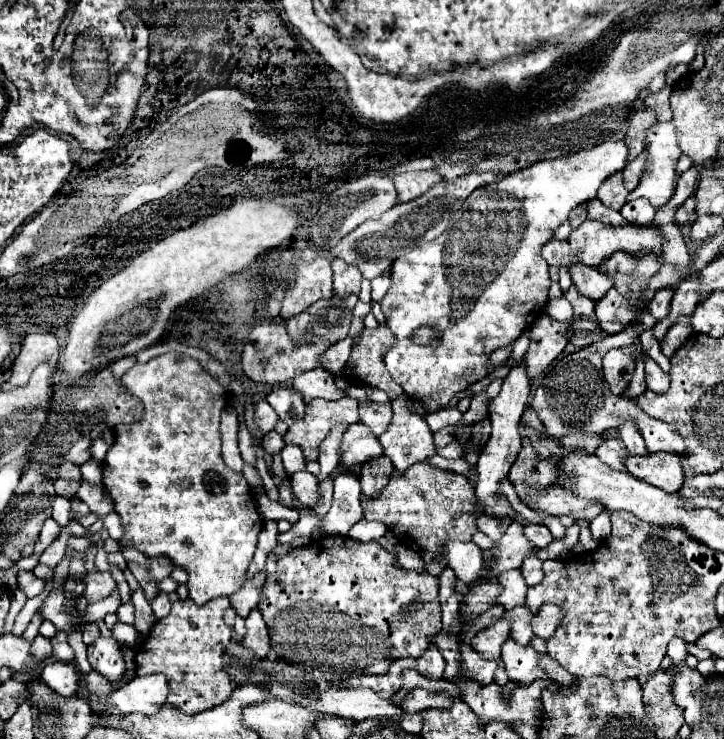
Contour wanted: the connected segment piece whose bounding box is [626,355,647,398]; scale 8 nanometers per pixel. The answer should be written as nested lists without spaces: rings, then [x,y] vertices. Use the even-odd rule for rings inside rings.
[[[641,355],[639,359],[636,360],[636,368],[629,384],[629,387],[626,391],[626,396],[628,398],[637,397],[646,391],[646,382],[644,377],[644,360],[645,355]]]

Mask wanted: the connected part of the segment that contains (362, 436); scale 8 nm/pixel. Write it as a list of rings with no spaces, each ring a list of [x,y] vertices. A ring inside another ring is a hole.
[[[363,423],[351,425],[347,433],[343,435],[343,445],[341,445],[341,467],[343,469],[359,473],[361,463],[373,457],[381,457],[381,455],[383,451],[381,451],[379,439]]]

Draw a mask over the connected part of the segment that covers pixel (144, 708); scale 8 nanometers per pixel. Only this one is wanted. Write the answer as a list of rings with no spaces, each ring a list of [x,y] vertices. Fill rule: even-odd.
[[[143,675],[135,677],[133,681],[125,683],[117,691],[109,693],[105,697],[107,707],[117,707],[121,713],[143,713],[143,715],[155,715],[169,695],[169,685],[165,675]]]

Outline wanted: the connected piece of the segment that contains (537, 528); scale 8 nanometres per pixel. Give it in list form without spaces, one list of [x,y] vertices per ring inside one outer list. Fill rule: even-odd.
[[[525,525],[525,535],[529,541],[533,541],[537,545],[537,549],[543,549],[553,541],[553,535],[543,525]]]

